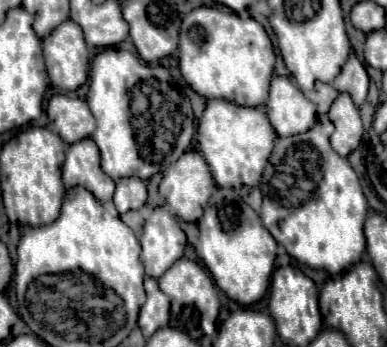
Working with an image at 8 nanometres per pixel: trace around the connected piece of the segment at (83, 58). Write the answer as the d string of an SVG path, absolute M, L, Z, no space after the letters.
M72 19L42 39L50 83L58 89L76 91L88 79L88 49L78 23Z

